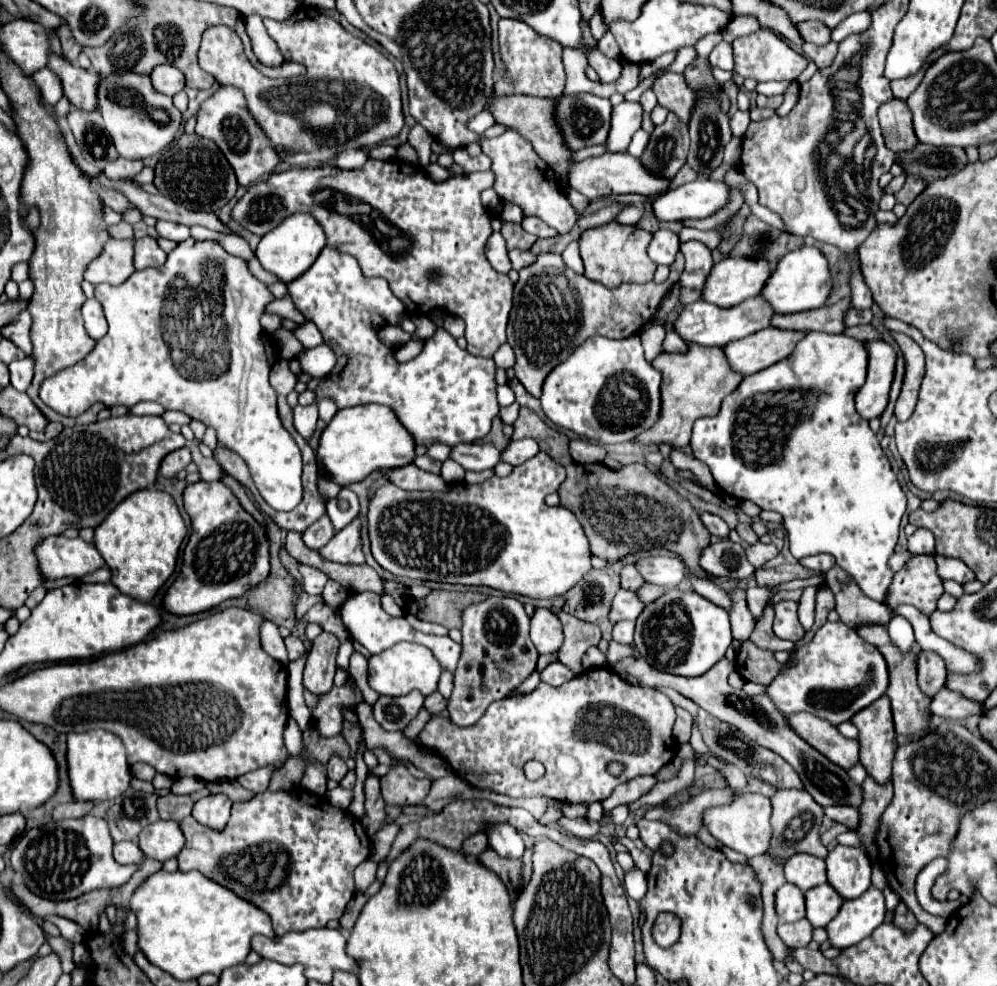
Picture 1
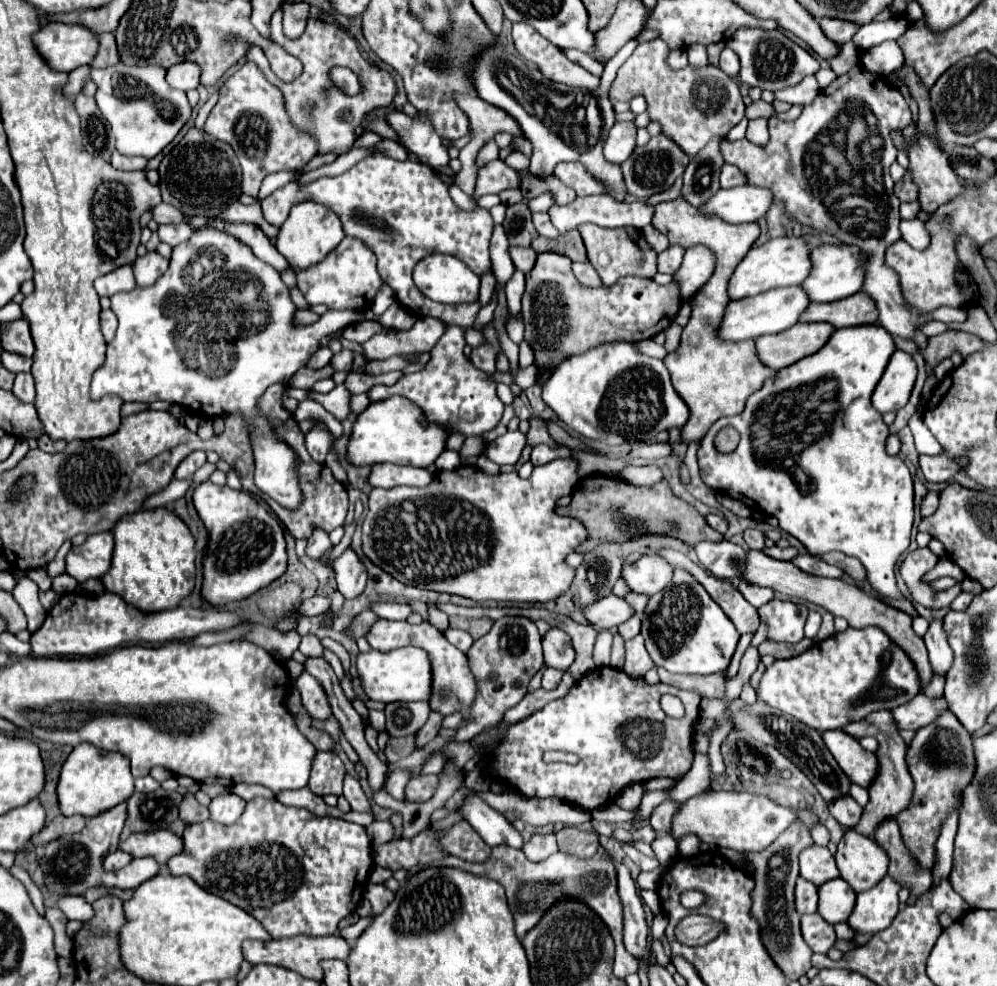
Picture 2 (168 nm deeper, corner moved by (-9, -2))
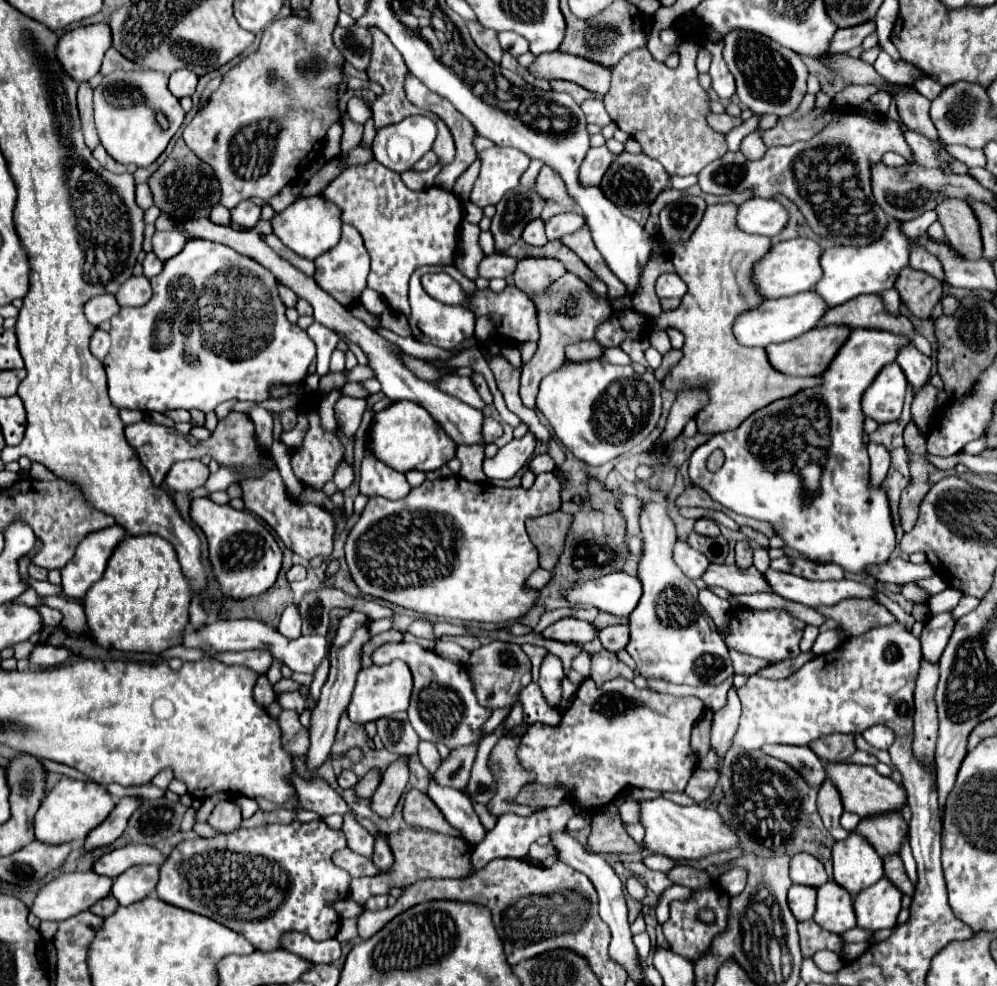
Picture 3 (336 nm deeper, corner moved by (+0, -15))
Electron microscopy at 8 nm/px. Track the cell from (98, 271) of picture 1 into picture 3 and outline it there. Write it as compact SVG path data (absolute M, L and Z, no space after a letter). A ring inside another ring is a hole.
M95 295L85 303L85 317L89 319L89 323L99 325L103 321L109 321L119 309L121 307L115 295Z

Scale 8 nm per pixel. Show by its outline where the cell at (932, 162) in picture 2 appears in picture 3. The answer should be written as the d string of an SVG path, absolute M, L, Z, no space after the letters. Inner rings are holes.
M943 199L937 207L937 221L943 225L949 243L967 259L981 259L981 235L975 213L961 199Z

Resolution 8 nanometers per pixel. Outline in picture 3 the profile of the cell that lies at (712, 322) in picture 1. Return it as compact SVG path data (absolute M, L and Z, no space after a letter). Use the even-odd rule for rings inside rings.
M805 291L805 293L797 293L793 297L763 301L761 305L753 307L751 311L741 313L735 319L733 335L745 347L767 347L771 343L789 341L789 339L795 339L795 337L803 335L805 331L813 329L827 309L829 307L825 305L825 301L815 291Z

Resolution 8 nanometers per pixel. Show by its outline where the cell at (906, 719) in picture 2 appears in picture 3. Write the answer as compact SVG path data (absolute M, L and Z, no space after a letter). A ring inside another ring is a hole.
M873 725L869 731L863 731L863 737L875 749L889 749L895 741L895 731L889 731L885 725Z

